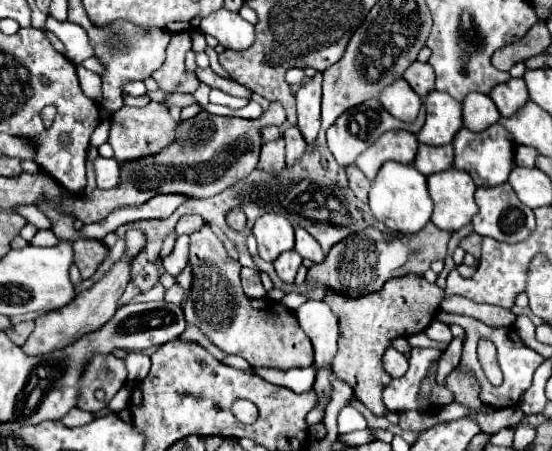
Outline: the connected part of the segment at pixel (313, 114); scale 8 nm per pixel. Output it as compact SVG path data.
M317 73L313 79L305 81L295 93L299 115L297 127L301 129L307 143L313 143L313 139L317 139L321 127L321 81L323 73Z

